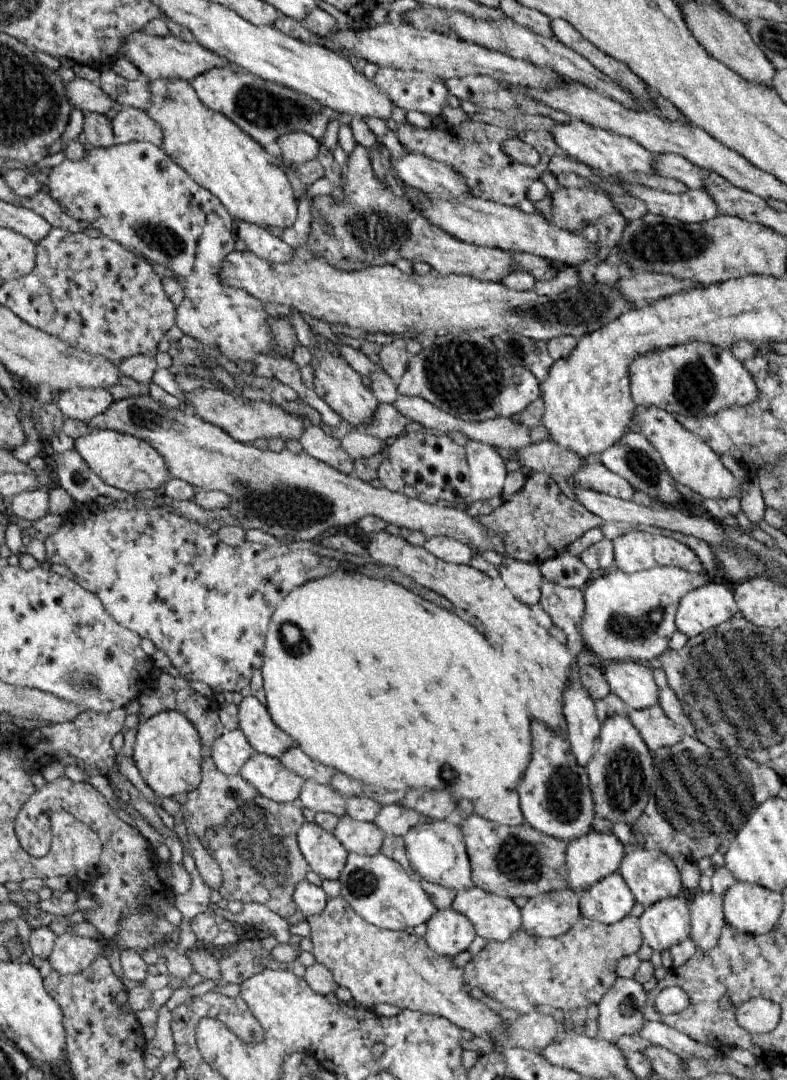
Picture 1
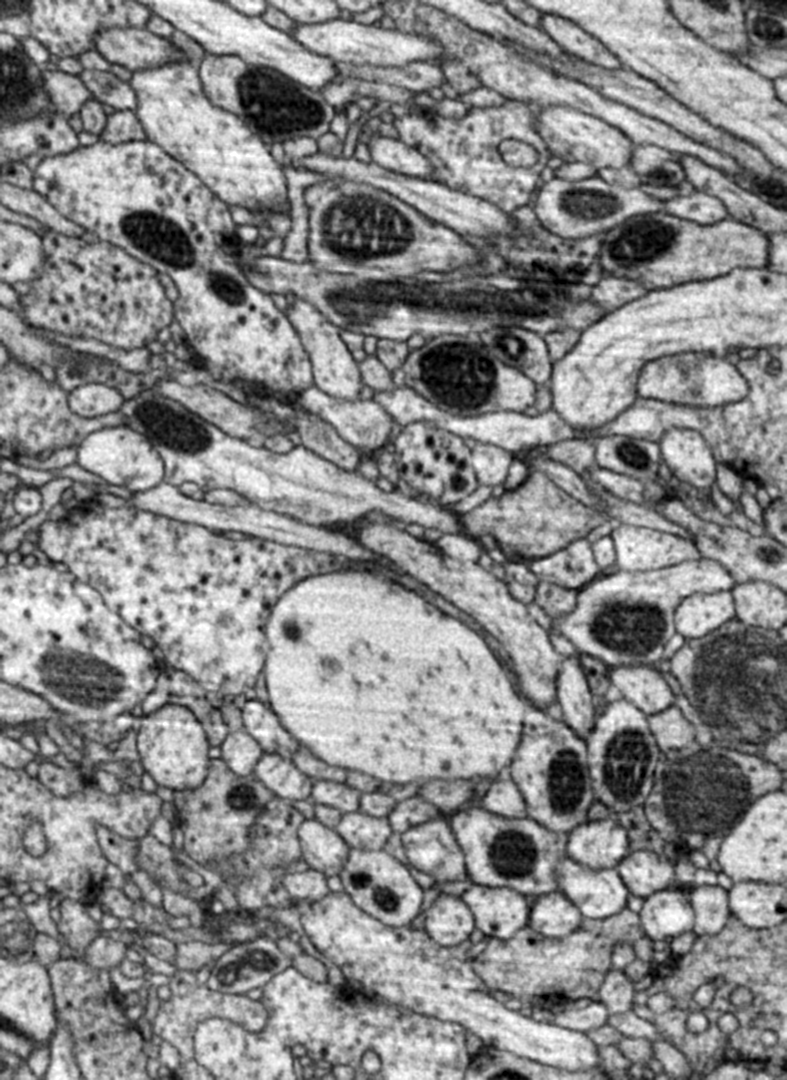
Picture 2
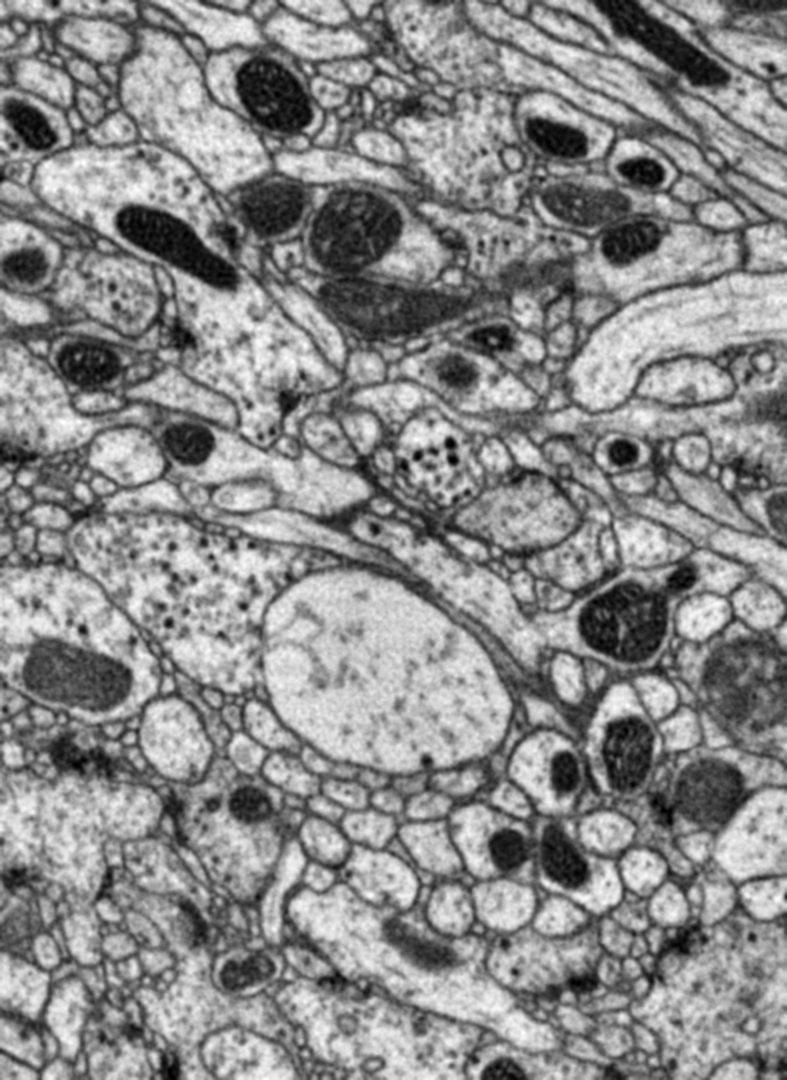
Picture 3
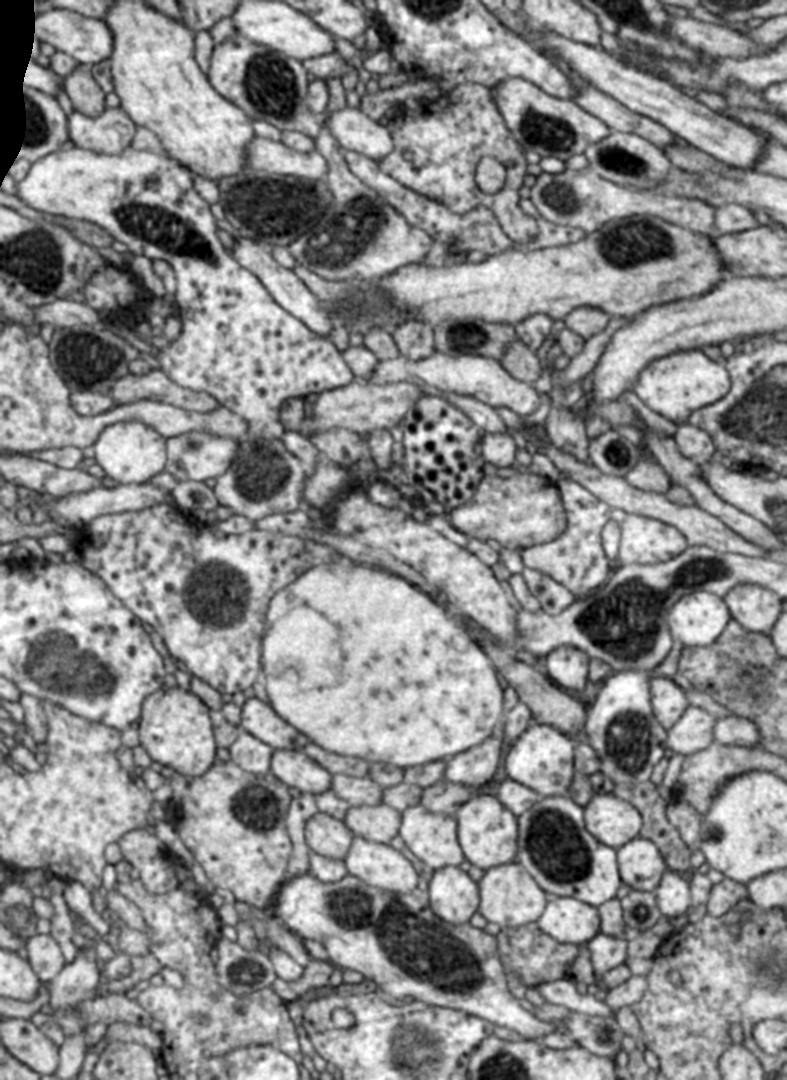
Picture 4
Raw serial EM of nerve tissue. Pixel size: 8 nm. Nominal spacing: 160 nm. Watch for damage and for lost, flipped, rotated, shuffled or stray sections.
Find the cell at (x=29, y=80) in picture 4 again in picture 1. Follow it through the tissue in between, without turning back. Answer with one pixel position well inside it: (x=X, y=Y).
(x=86, y=97)

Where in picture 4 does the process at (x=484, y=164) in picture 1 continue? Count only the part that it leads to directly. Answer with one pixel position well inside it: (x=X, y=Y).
(x=448, y=141)

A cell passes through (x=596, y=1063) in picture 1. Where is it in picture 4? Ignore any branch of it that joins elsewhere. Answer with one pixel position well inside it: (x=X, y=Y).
(x=396, y=939)

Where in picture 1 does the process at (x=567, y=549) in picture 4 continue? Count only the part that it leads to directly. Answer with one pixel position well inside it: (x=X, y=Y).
(x=566, y=570)

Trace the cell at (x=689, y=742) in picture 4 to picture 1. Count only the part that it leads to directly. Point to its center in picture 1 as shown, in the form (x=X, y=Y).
(x=658, y=732)

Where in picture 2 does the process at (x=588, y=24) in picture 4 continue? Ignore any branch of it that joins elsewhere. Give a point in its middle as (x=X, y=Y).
(x=573, y=39)

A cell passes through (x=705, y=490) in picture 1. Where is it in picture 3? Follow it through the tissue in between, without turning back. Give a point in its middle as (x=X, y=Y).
(x=693, y=452)

